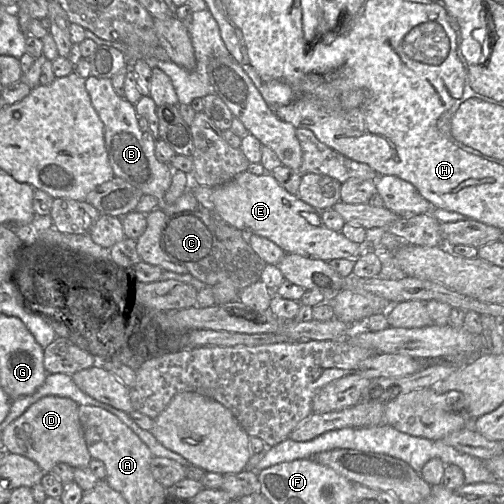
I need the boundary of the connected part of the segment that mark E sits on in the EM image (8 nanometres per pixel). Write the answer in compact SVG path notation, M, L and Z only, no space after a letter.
M244 171L229 182L213 188L214 212L227 224L247 234L257 234L278 245L285 253L316 258L328 262L339 258L356 259L364 252L364 246L347 239L341 232L327 228L321 219L321 211L302 201L298 195L287 192L271 173L255 175Z

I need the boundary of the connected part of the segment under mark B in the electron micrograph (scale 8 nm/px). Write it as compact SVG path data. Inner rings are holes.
M90 75L85 80L85 87L92 106L104 124L105 147L114 176L130 183L144 195L152 195L162 200L171 185L170 164L160 162L156 158L156 140L148 124L147 128L140 125L135 105L116 94L111 79Z

